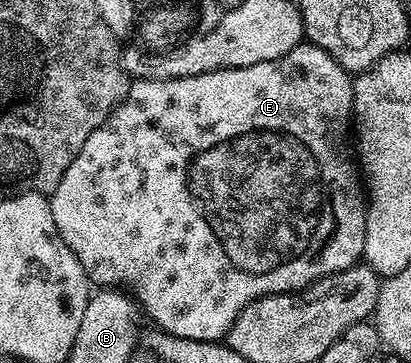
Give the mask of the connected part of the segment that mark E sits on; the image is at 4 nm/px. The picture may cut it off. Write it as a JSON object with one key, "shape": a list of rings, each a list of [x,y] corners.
{"shape":[[[304,42],[304,43],[301,43],[301,44],[299,44],[299,45],[297,45],[297,46],[296,46],[296,47],[295,47],[295,48],[294,48],[294,49],[293,49],[293,50],[289,50],[289,54],[285,54],[285,55],[284,55],[284,56],[282,56],[282,58],[281,58],[281,59],[280,59],[280,60],[270,60],[270,61],[269,61],[269,62],[257,62],[257,63],[256,63],[256,64],[254,64],[254,65],[253,65],[253,66],[241,66],[241,67],[240,67],[240,68],[218,68],[218,69],[217,69],[217,70],[213,70],[213,71],[212,71],[212,72],[205,72],[205,73],[203,73],[203,74],[193,74],[193,75],[192,75],[192,76],[182,76],[182,77],[181,77],[181,78],[169,78],[169,79],[168,79],[168,80],[157,80],[157,79],[154,79],[154,78],[139,78],[139,79],[136,79],[136,80],[135,80],[135,81],[134,81],[134,83],[132,83],[132,84],[131,84],[131,85],[130,85],[130,87],[128,87],[128,89],[127,89],[127,96],[126,96],[126,97],[125,97],[125,98],[124,98],[124,100],[122,100],[122,102],[120,102],[120,104],[119,104],[119,105],[117,105],[117,106],[116,106],[116,108],[115,108],[115,109],[113,109],[113,111],[112,111],[112,112],[111,112],[111,117],[109,117],[109,118],[108,118],[108,119],[107,119],[107,121],[105,121],[105,123],[103,123],[103,125],[102,125],[102,126],[101,126],[101,127],[99,127],[99,128],[98,128],[98,129],[97,129],[97,130],[93,130],[93,134],[89,134],[89,138],[88,138],[88,139],[87,139],[87,141],[86,141],[86,142],[85,142],[85,146],[81,146],[81,150],[80,150],[80,151],[79,151],[79,153],[78,153],[78,154],[77,154],[77,158],[73,158],[73,162],[69,162],[69,170],[65,170],[65,174],[64,174],[64,175],[63,175],[63,177],[62,177],[62,178],[61,178],[61,182],[57,182],[57,186],[56,186],[56,187],[55,187],[55,191],[54,191],[54,192],[52,192],[52,193],[50,193],[50,196],[49,196],[49,203],[50,203],[50,206],[51,206],[51,213],[52,213],[52,214],[53,214],[53,222],[54,222],[54,223],[55,223],[55,225],[56,225],[56,226],[57,226],[57,230],[58,230],[58,231],[59,231],[59,237],[60,237],[60,238],[62,238],[62,240],[63,240],[63,241],[64,241],[64,242],[65,242],[65,246],[69,246],[69,250],[73,250],[73,254],[74,254],[74,255],[75,255],[75,257],[76,257],[76,258],[77,258],[77,262],[81,262],[81,266],[82,266],[82,267],[83,267],[83,269],[84,269],[84,270],[85,270],[85,274],[86,274],[86,275],[87,275],[87,279],[88,279],[88,281],[90,281],[90,283],[91,283],[91,284],[92,284],[92,285],[95,285],[95,284],[99,284],[99,285],[95,285],[95,286],[122,286],[122,287],[123,287],[123,288],[124,288],[124,289],[126,289],[126,291],[127,291],[127,292],[128,292],[128,293],[130,293],[130,295],[131,295],[131,296],[132,296],[132,297],[133,297],[133,299],[134,299],[134,301],[135,301],[135,303],[136,303],[136,305],[138,305],[138,307],[139,307],[139,308],[140,308],[140,309],[142,309],[142,311],[143,311],[143,312],[144,312],[144,313],[145,313],[145,316],[146,316],[146,319],[147,319],[147,316],[148,316],[148,318],[149,318],[149,319],[151,319],[151,320],[152,320],[152,322],[153,322],[153,323],[155,323],[155,324],[152,324],[152,325],[154,325],[154,327],[155,327],[155,328],[156,328],[156,329],[158,329],[158,331],[161,331],[161,332],[167,332],[167,333],[169,333],[169,335],[171,335],[171,336],[176,336],[176,337],[177,337],[177,338],[189,338],[189,339],[190,339],[190,340],[209,340],[209,341],[212,341],[212,342],[219,342],[219,341],[222,341],[222,340],[223,340],[223,339],[224,339],[224,337],[226,337],[226,335],[227,335],[227,331],[228,331],[228,330],[230,330],[230,328],[231,328],[231,326],[232,326],[232,324],[233,324],[233,322],[234,322],[234,321],[235,321],[235,319],[237,319],[237,318],[238,318],[238,317],[239,317],[239,315],[240,315],[240,314],[241,314],[241,310],[245,310],[245,306],[246,306],[246,305],[247,305],[247,304],[248,304],[248,303],[249,303],[249,302],[253,302],[253,301],[254,301],[254,300],[256,300],[256,299],[257,299],[257,298],[261,298],[261,297],[262,297],[262,296],[271,296],[271,295],[273,295],[273,294],[274,294],[274,292],[294,292],[294,291],[295,291],[295,289],[296,289],[296,288],[304,288],[304,287],[305,287],[305,286],[306,286],[306,284],[312,284],[312,283],[313,283],[313,281],[314,281],[314,280],[319,280],[319,279],[321,279],[321,277],[323,277],[323,276],[328,276],[328,275],[329,275],[329,274],[333,274],[333,273],[334,273],[334,272],[340,272],[340,271],[341,271],[341,270],[345,270],[345,269],[346,269],[346,268],[351,268],[351,267],[353,267],[353,266],[354,266],[354,264],[358,264],[358,263],[360,263],[360,260],[361,260],[361,257],[362,257],[362,255],[363,255],[363,247],[364,247],[364,246],[365,246],[365,222],[366,222],[366,221],[367,221],[367,206],[366,206],[366,203],[365,203],[365,192],[364,192],[364,189],[363,189],[363,188],[362,188],[362,187],[361,187],[361,176],[360,176],[360,173],[359,173],[359,172],[358,172],[358,171],[357,171],[357,164],[356,164],[356,161],[355,161],[355,160],[354,160],[354,159],[353,159],[353,148],[352,148],[352,145],[351,145],[351,148],[350,148],[350,146],[349,146],[349,145],[347,145],[347,136],[348,136],[348,140],[349,140],[349,133],[350,133],[350,132],[351,132],[351,131],[352,131],[352,128],[353,128],[353,109],[354,109],[354,106],[355,106],[355,103],[354,103],[354,102],[353,102],[353,80],[352,80],[352,77],[351,77],[351,76],[350,76],[350,75],[349,75],[349,74],[348,74],[348,72],[346,72],[346,70],[344,70],[344,68],[342,68],[342,66],[341,66],[341,65],[340,65],[340,64],[339,64],[339,63],[338,63],[338,62],[336,62],[336,60],[335,60],[335,59],[334,59],[334,58],[333,58],[333,57],[331,57],[331,56],[330,56],[330,54],[329,54],[329,53],[328,53],[328,52],[326,52],[326,51],[325,51],[325,50],[321,50],[321,49],[320,49],[320,48],[319,48],[319,47],[318,47],[318,46],[316,46],[316,45],[315,45],[315,44],[313,44],[313,43],[310,43],[310,42]]]}

